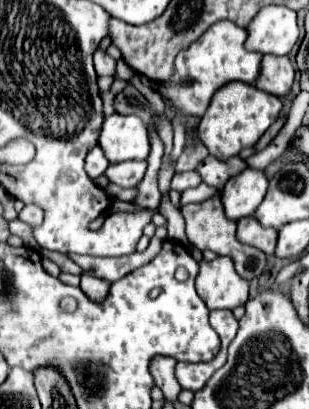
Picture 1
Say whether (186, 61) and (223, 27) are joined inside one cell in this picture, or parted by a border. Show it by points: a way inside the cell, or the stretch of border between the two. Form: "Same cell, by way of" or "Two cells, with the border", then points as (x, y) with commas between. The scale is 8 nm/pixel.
Same cell, by way of (214, 55)

